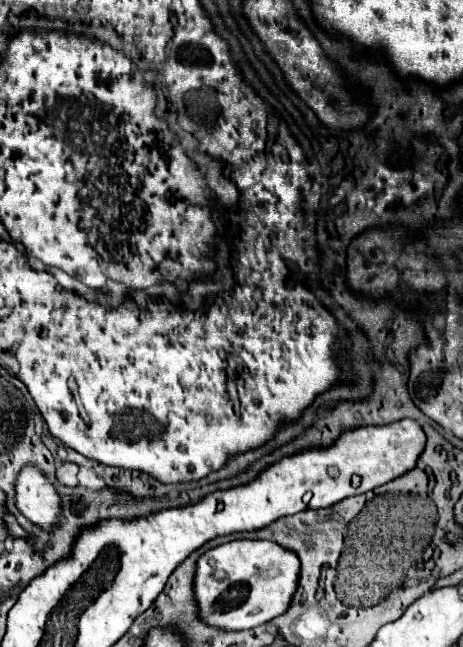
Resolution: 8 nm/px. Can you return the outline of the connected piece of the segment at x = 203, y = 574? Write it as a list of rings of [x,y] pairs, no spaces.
[[[232,540],[204,552],[196,562],[194,574],[194,598],[198,604],[198,618],[208,626],[218,626],[220,630],[252,630],[260,624],[286,612],[292,594],[298,586],[300,560],[290,550],[278,546],[270,540]]]

